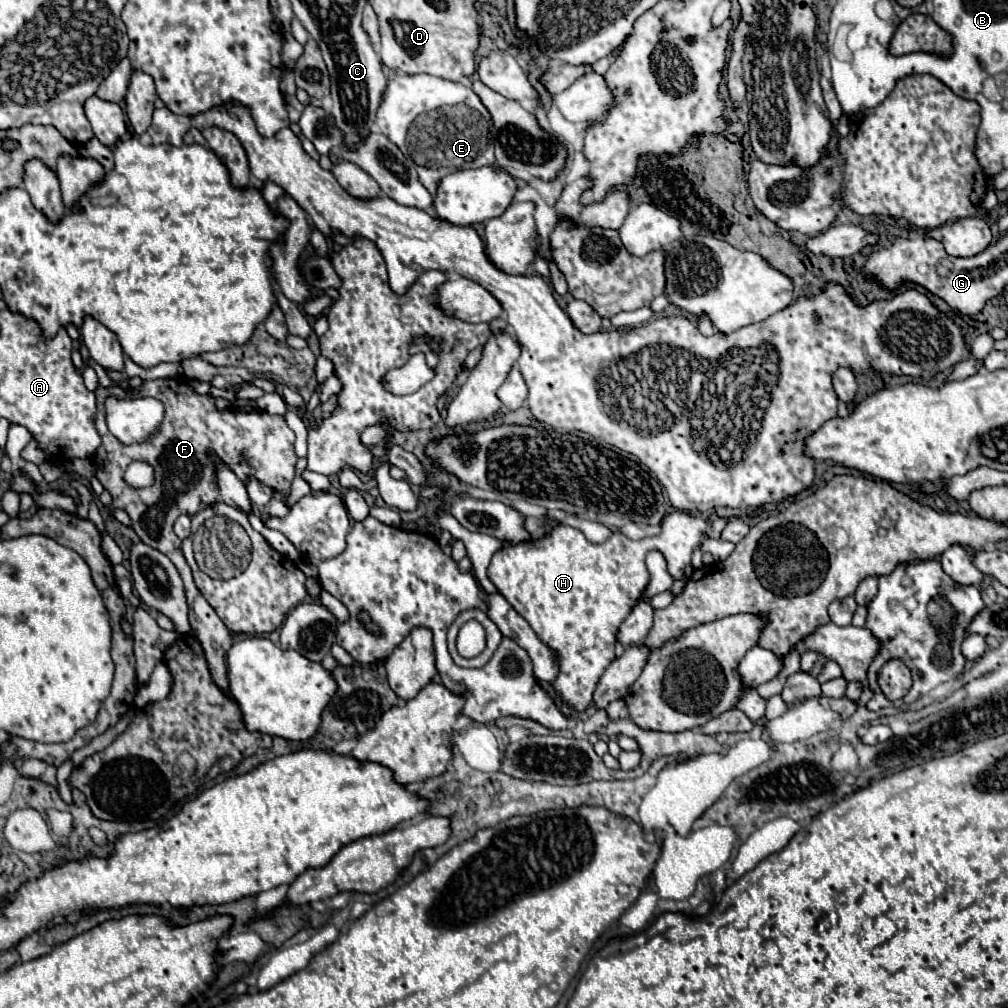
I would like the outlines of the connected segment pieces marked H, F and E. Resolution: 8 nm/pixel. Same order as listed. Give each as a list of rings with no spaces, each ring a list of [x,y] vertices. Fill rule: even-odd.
[[[674,511],[662,519],[662,533],[656,537],[646,537],[640,541],[628,539],[624,533],[614,531],[604,543],[590,543],[580,529],[570,525],[556,525],[542,539],[530,539],[514,545],[506,545],[494,553],[488,567],[488,577],[496,589],[510,601],[510,605],[530,623],[534,633],[544,645],[548,645],[558,663],[558,677],[552,681],[552,687],[562,703],[570,709],[582,713],[592,703],[592,693],[604,669],[614,661],[614,645],[620,623],[628,617],[632,607],[640,601],[646,585],[650,583],[650,573],[646,567],[646,555],[650,551],[660,551],[668,561],[668,573],[672,579],[680,579],[684,567],[690,563],[692,551],[702,543],[706,531],[706,521],[690,513]]]
[[[180,375],[174,379],[154,379],[144,381],[144,385],[138,389],[140,393],[146,393],[148,397],[156,397],[166,407],[166,417],[162,421],[162,429],[156,437],[142,445],[122,445],[106,425],[104,417],[104,401],[110,397],[110,393],[116,391],[120,397],[130,397],[128,391],[122,391],[120,387],[110,389],[96,389],[96,401],[98,401],[98,417],[96,427],[102,437],[102,447],[92,457],[96,467],[96,477],[104,485],[106,491],[112,495],[112,505],[126,509],[132,521],[132,529],[136,535],[150,547],[162,551],[178,569],[184,591],[190,607],[190,625],[206,653],[208,667],[212,673],[214,683],[226,691],[228,679],[226,679],[226,651],[232,645],[230,631],[222,623],[222,619],[216,615],[216,611],[208,605],[208,601],[202,597],[200,589],[196,589],[192,571],[182,555],[182,541],[178,541],[172,525],[178,515],[194,515],[208,505],[214,505],[218,501],[218,485],[214,481],[214,467],[208,457],[208,453],[216,453],[224,463],[232,465],[236,469],[236,475],[246,481],[248,477],[256,477],[258,481],[266,483],[274,491],[288,491],[294,479],[294,467],[296,467],[296,453],[294,453],[294,431],[288,427],[286,419],[282,415],[270,415],[268,411],[254,411],[254,413],[240,413],[240,411],[216,411],[214,397],[208,395],[196,395],[190,387],[190,381]],[[132,461],[148,461],[156,469],[156,483],[148,489],[132,489],[124,483],[122,475],[126,467]]]
[[[426,73],[396,75],[388,79],[380,109],[376,109],[376,125],[406,157],[414,159],[420,183],[432,195],[438,181],[448,173],[494,165],[490,115],[466,85]]]

